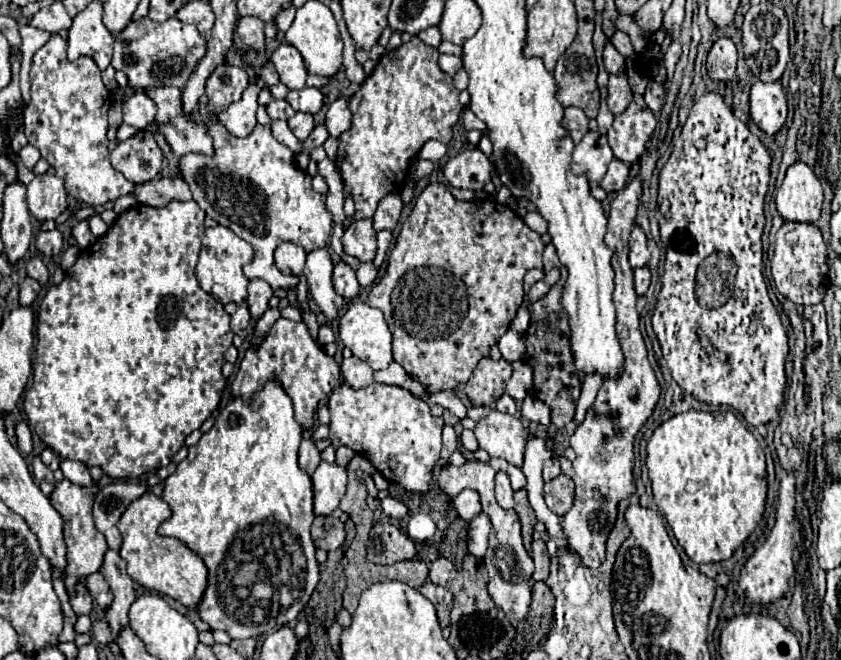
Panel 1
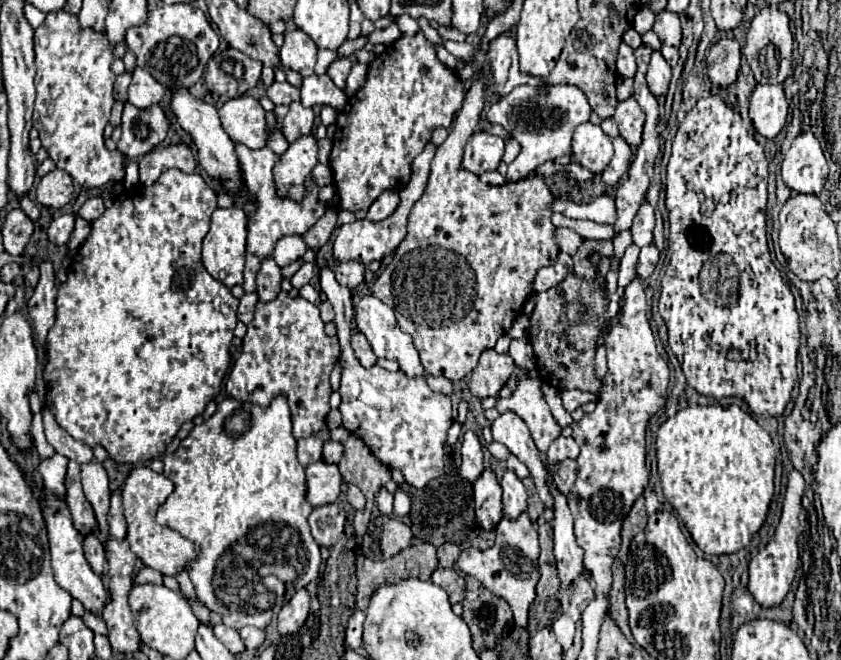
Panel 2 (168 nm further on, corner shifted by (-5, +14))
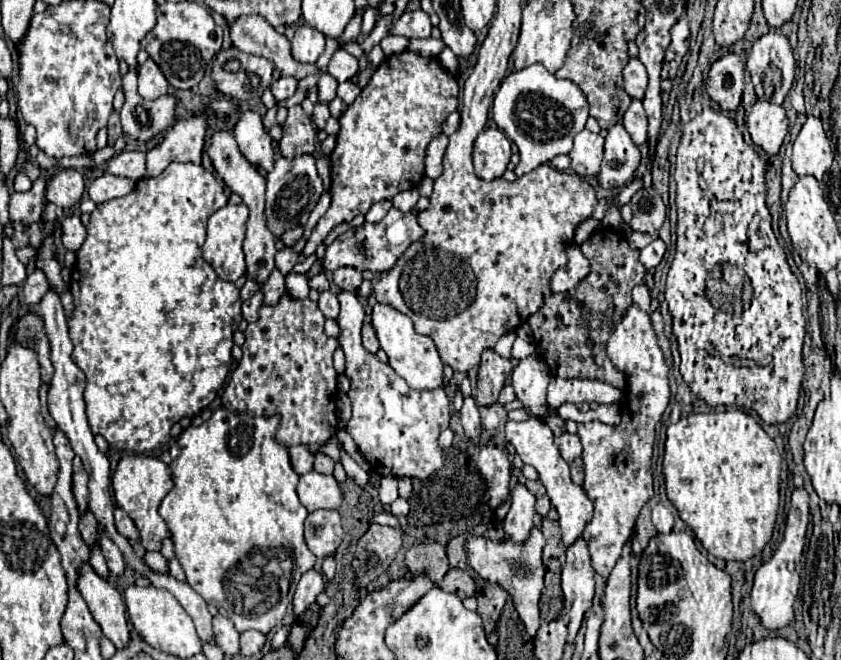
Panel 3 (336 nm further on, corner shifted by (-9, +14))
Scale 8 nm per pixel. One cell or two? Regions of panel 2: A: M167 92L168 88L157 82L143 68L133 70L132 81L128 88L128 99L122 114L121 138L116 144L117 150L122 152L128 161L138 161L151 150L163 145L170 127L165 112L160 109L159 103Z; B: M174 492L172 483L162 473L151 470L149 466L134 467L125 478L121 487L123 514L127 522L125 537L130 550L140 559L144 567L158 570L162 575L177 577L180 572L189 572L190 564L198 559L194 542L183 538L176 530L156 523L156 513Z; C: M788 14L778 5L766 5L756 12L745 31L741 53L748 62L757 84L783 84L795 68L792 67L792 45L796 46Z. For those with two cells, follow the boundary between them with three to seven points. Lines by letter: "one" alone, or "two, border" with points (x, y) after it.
A: two, border (127, 103), (132, 103), (142, 109), (150, 105), (158, 105)
B: one
C: one

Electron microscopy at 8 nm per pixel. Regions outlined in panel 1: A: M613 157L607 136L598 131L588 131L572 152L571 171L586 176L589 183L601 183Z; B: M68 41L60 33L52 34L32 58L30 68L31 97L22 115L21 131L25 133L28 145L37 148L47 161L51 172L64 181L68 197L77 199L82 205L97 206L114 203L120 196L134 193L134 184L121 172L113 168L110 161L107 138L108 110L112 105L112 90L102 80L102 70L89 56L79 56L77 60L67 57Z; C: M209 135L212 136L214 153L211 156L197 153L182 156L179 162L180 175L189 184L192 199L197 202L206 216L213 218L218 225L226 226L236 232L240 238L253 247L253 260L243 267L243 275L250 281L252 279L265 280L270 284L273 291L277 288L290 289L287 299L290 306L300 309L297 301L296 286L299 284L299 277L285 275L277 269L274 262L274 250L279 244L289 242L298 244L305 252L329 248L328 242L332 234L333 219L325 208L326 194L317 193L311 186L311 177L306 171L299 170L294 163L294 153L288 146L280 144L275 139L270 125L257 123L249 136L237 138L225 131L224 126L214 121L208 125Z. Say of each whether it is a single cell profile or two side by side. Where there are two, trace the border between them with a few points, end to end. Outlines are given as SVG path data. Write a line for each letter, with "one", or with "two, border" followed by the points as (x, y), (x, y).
A: one
B: one
C: one

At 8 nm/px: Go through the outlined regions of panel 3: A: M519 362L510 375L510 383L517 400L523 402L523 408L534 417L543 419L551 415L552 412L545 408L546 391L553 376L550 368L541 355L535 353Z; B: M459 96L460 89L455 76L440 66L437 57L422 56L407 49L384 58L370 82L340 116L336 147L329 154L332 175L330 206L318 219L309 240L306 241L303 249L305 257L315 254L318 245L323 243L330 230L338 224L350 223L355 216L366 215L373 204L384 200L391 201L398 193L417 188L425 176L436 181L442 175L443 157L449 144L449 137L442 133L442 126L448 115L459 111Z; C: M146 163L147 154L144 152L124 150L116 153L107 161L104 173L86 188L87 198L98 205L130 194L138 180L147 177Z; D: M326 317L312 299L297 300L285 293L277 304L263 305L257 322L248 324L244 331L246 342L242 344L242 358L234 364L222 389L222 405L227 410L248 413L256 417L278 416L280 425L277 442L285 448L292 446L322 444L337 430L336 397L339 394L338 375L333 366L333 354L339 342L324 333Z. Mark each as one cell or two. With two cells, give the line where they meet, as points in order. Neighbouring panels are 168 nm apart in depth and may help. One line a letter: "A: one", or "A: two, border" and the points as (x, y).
A: one
B: two, border (441, 133), (426, 146), (424, 152), (425, 175)
C: two, border (104, 172), (129, 177), (135, 183)
D: one

